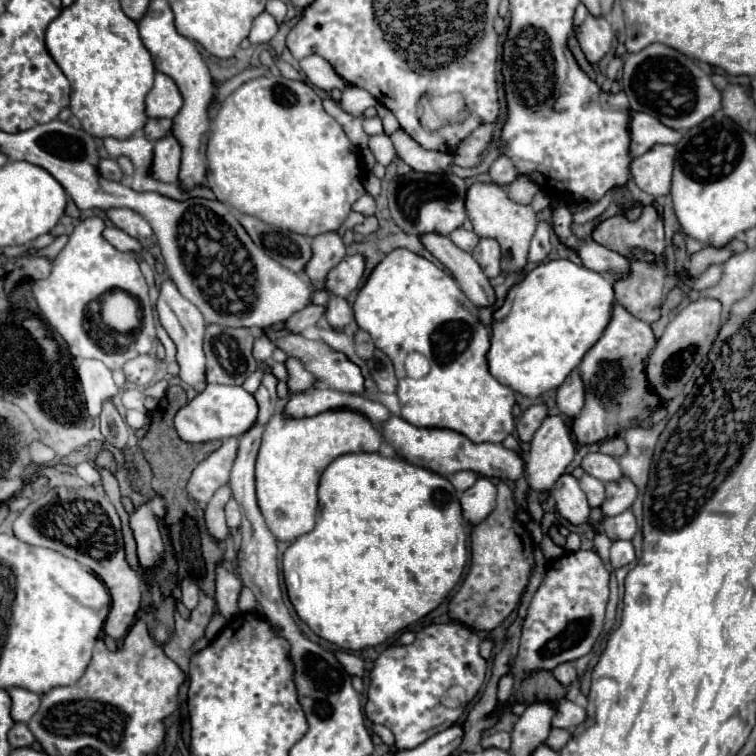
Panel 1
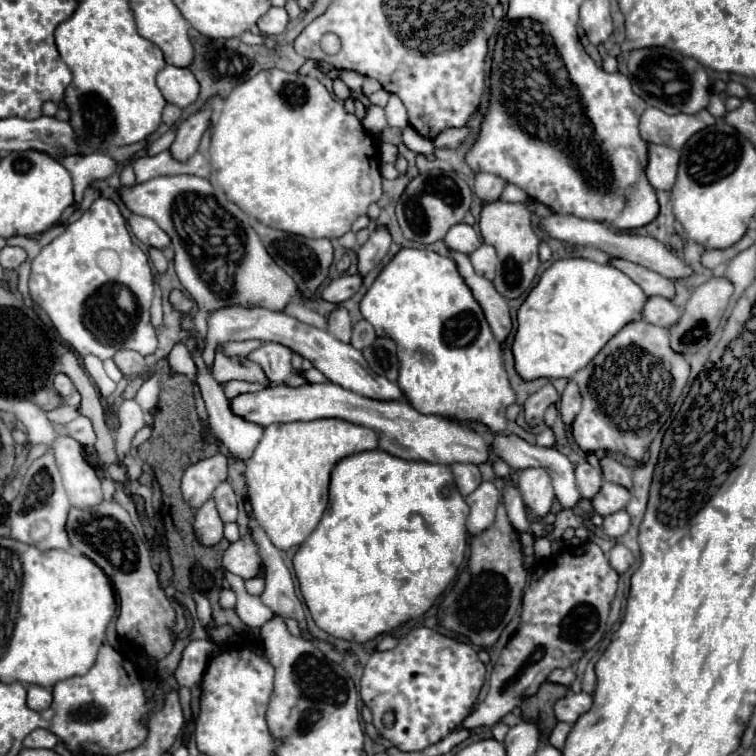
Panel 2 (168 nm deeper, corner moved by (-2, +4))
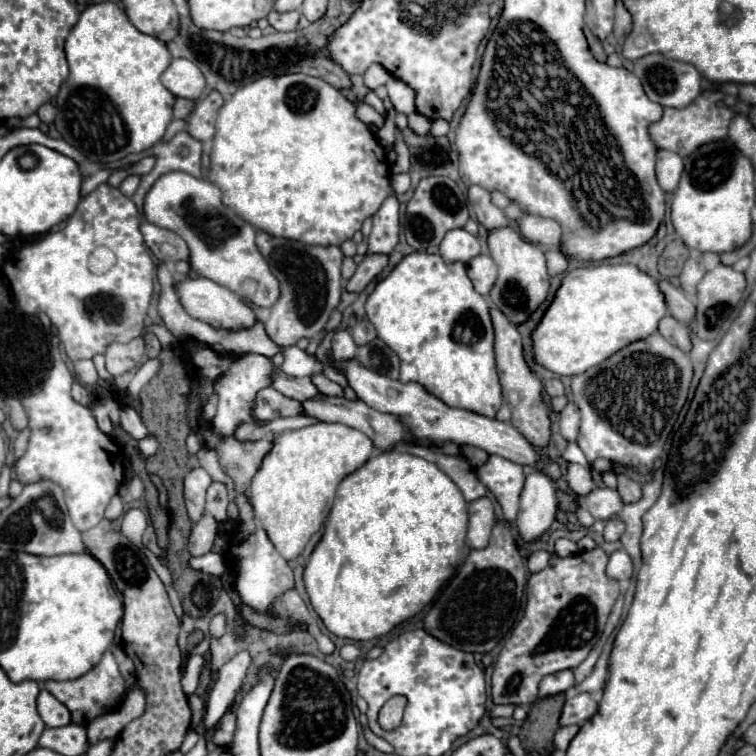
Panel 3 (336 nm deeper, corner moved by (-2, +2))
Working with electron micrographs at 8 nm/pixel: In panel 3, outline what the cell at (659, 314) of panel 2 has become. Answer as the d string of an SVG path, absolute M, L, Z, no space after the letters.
M671 315L663 317L663 321L659 321L659 333L671 341L673 345L681 347L685 353L691 349L691 339L689 339L689 327L677 319L673 319Z

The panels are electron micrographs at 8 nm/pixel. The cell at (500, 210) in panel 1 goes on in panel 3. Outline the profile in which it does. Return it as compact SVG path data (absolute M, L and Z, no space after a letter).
M513 225L491 229L487 243L491 257L499 267L499 277L491 289L491 303L509 315L515 325L519 325L537 309L537 305L547 295L549 275L545 269L545 255L539 245L525 241Z

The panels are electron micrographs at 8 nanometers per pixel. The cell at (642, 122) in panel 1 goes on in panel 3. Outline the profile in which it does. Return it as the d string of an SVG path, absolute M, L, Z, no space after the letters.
M709 89L709 91L703 91L685 109L663 109L663 117L649 125L649 137L653 139L657 149L667 149L667 151L679 153L681 157L687 157L703 143L725 139L727 127L729 127L733 115L735 115L735 111L731 107L723 105L723 91Z

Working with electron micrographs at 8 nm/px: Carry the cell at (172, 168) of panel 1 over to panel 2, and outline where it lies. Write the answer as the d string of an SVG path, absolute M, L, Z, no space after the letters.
M211 109L197 111L179 125L177 139L171 145L171 153L175 155L175 159L185 161L197 151L197 145L199 145L203 133L211 127L211 113L213 113Z

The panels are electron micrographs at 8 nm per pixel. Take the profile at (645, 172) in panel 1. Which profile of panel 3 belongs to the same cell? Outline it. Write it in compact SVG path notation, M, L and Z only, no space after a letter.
M657 151L657 183L663 191L675 191L683 173L683 159L673 151Z

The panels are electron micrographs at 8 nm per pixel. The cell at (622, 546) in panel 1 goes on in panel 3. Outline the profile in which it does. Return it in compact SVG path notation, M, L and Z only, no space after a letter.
M619 549L615 551L613 555L609 555L609 565L607 565L607 575L611 579L631 579L633 575L633 563L631 563L631 557L627 555L627 551Z

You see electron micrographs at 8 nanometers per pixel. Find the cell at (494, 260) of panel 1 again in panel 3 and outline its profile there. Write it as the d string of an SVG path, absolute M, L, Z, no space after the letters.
M477 255L467 263L467 275L471 277L475 291L487 297L497 279L497 265L489 255Z

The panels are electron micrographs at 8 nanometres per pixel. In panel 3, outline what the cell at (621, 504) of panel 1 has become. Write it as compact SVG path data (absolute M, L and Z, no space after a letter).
M595 487L587 497L581 499L581 505L587 507L595 519L611 519L623 509L619 493L609 487Z

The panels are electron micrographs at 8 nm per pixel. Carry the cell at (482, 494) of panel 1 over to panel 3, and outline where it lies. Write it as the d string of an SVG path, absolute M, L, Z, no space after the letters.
M481 497L469 503L469 531L467 545L471 549L483 549L491 537L491 529L495 525L493 503L489 497Z

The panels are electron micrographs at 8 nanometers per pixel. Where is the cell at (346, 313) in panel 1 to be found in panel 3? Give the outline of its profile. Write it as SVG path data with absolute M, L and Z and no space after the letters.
M337 329L333 335L333 357L339 361L351 359L357 353L357 345L347 329Z

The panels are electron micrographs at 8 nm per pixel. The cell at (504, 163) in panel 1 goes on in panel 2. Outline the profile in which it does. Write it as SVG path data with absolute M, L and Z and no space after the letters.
M479 173L475 175L475 195L481 199L481 203L493 203L501 197L501 191L505 187L505 181L491 175L491 173Z

